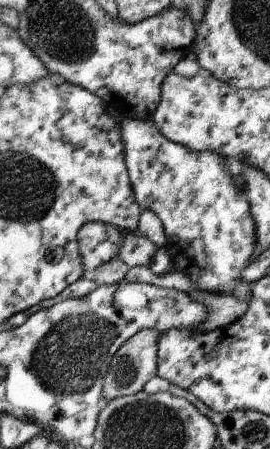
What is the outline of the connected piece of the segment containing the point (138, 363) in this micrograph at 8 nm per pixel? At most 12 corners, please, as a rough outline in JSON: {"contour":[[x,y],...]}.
{"contour":[[161,332],[125,340],[103,378],[102,400],[136,394],[157,374]]}

